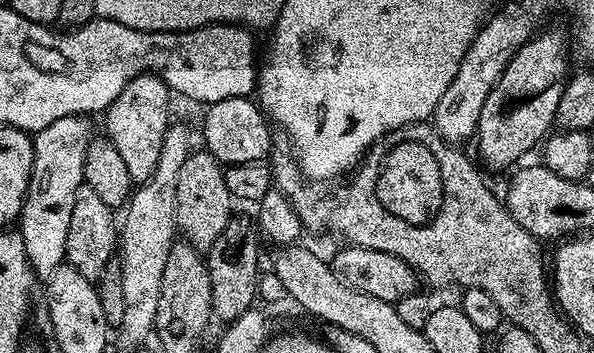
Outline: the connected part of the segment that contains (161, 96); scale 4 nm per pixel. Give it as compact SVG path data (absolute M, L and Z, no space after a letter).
M146 74L131 78L123 90L119 90L119 98L111 102L111 106L103 113L107 141L119 152L134 185L147 182L151 174L155 174L155 165L159 162L159 150L163 150L163 134L169 129L169 96L171 90L160 76Z

